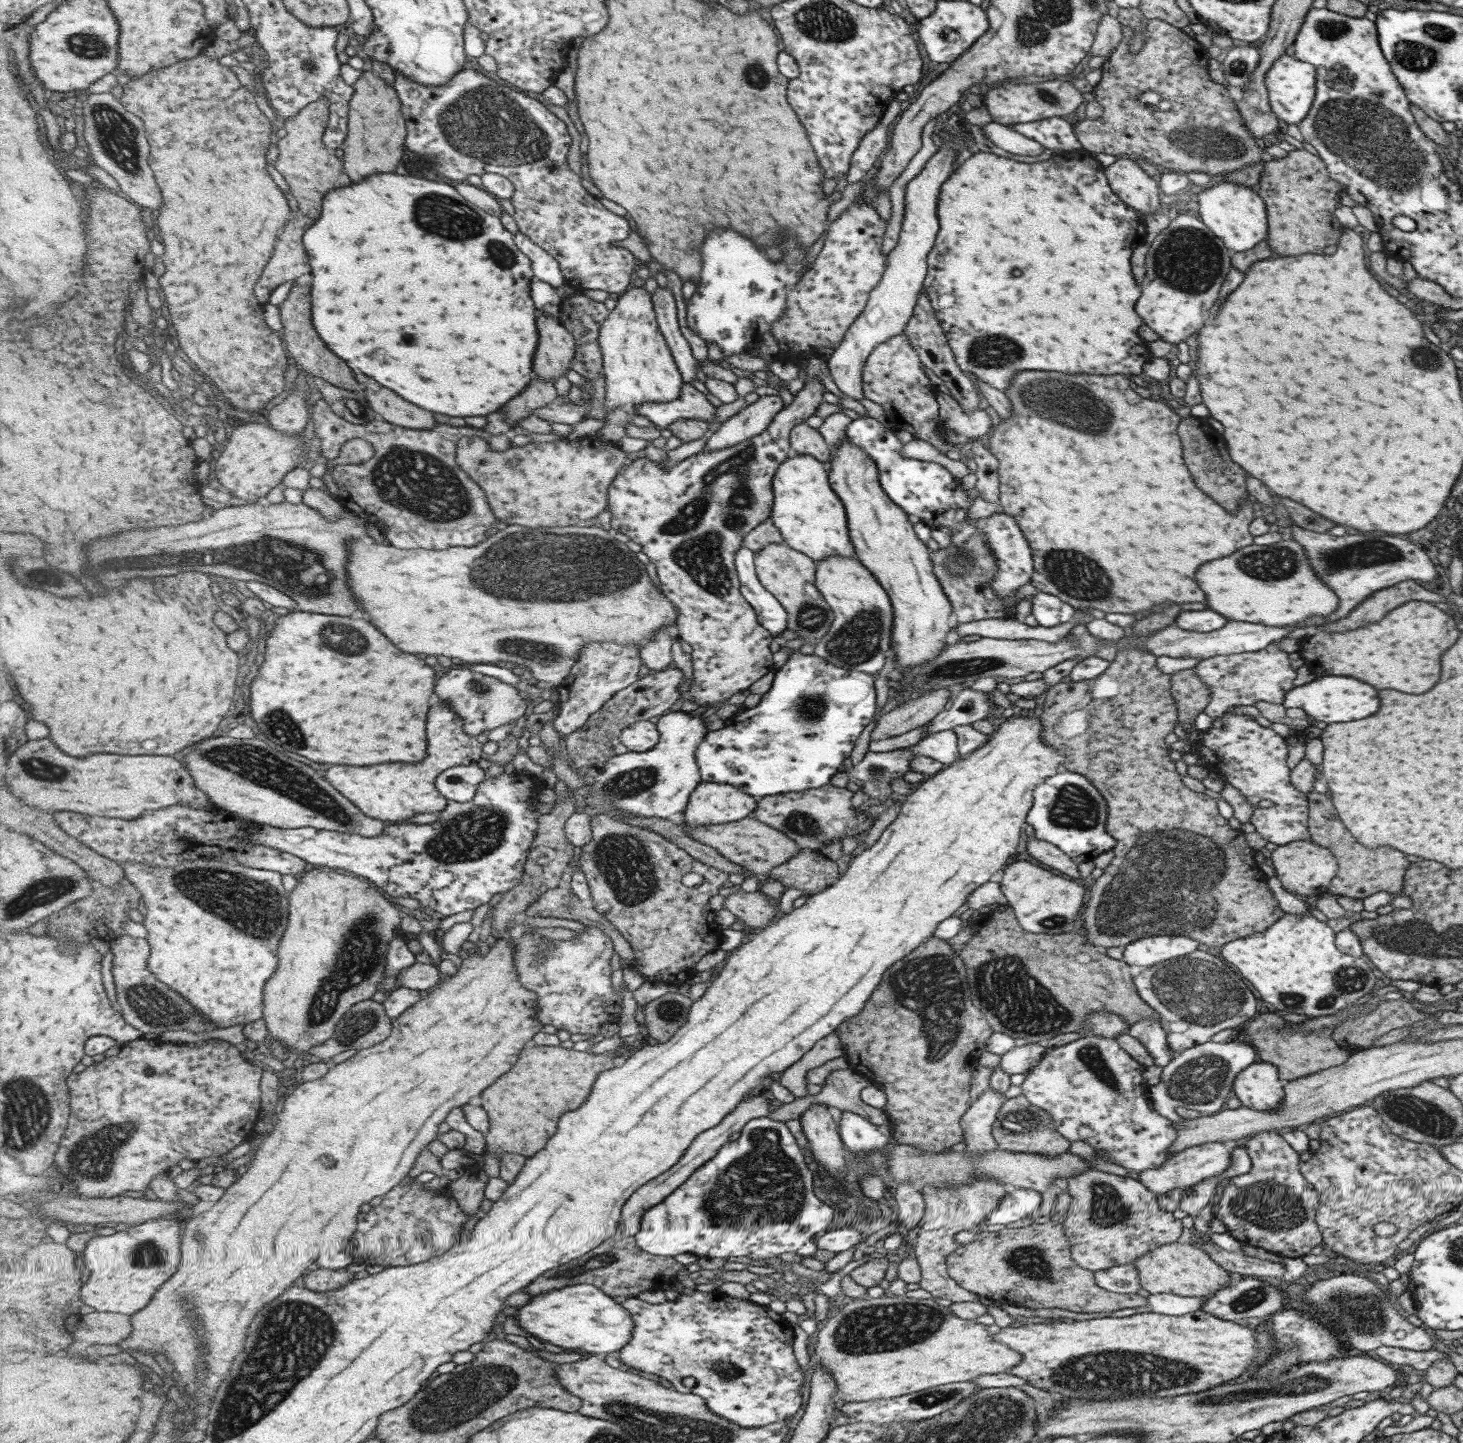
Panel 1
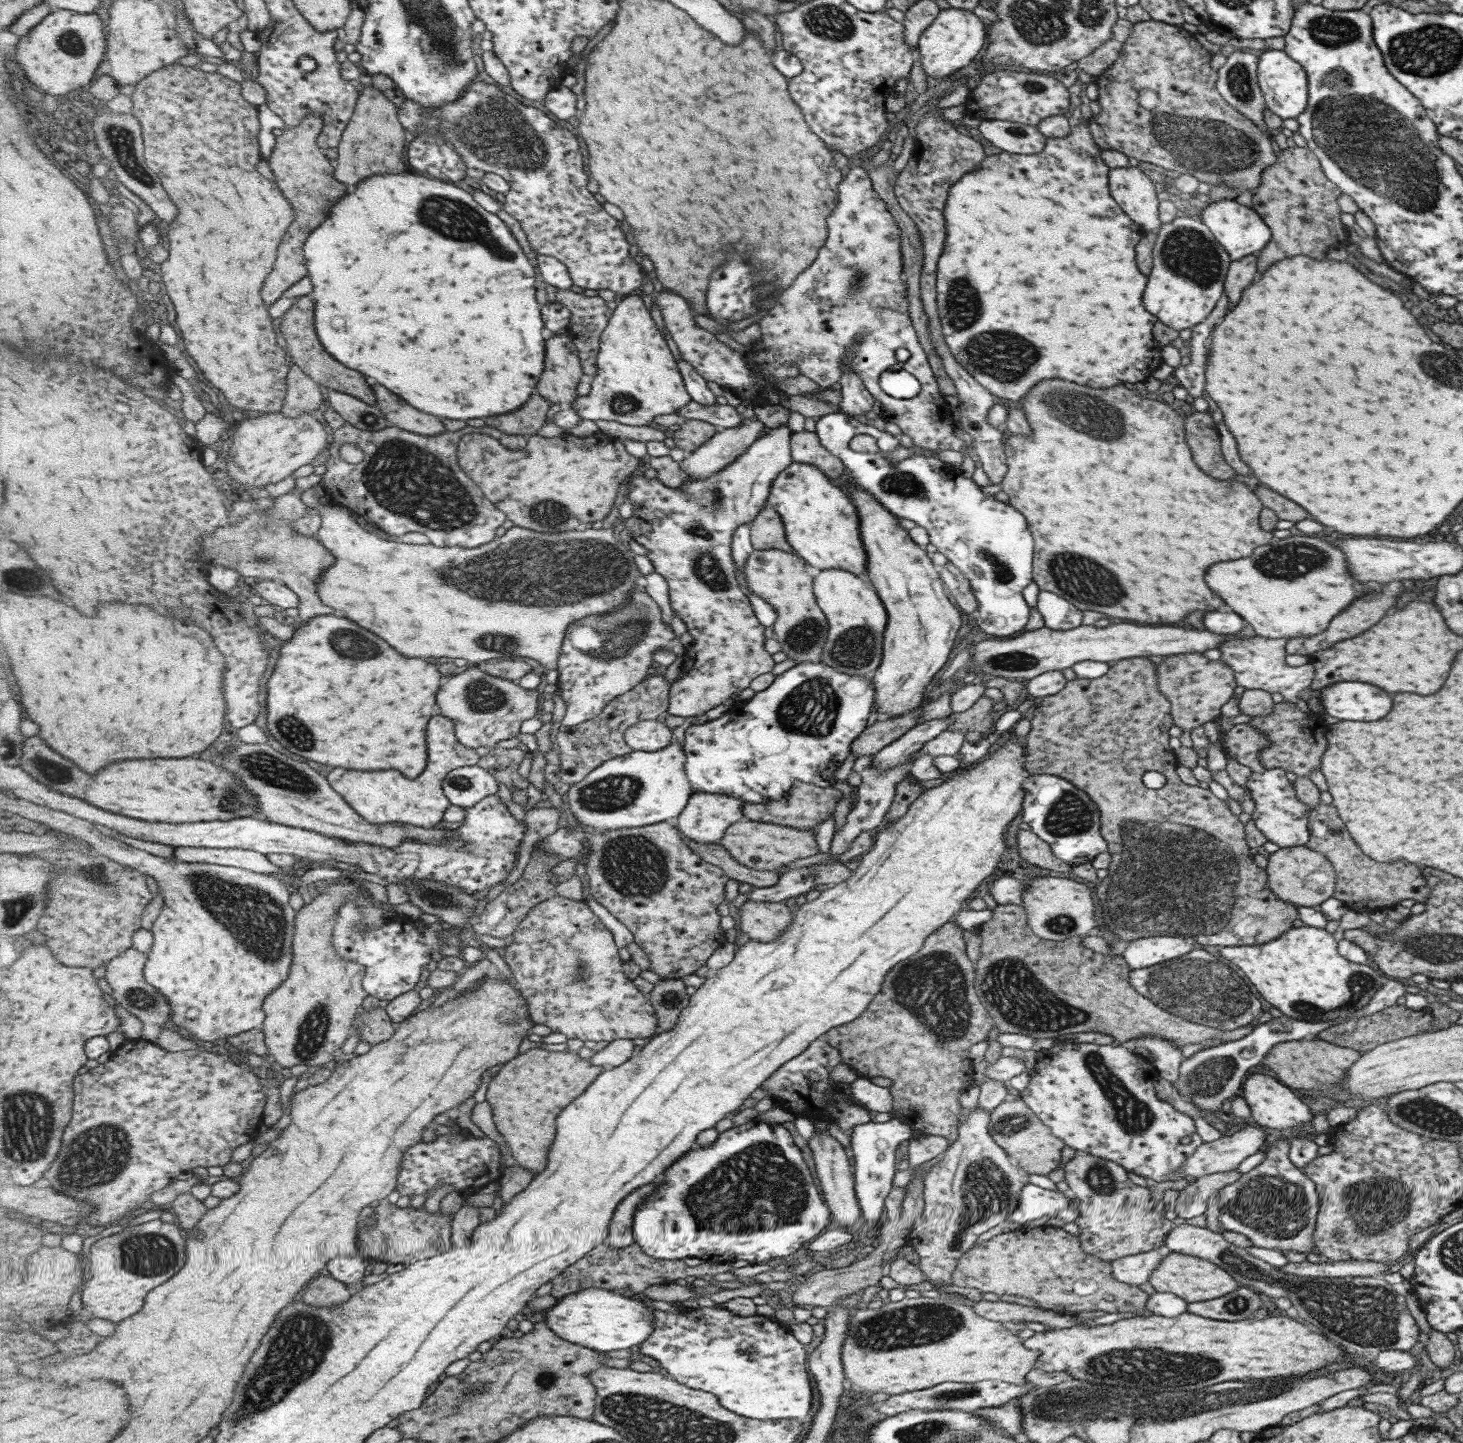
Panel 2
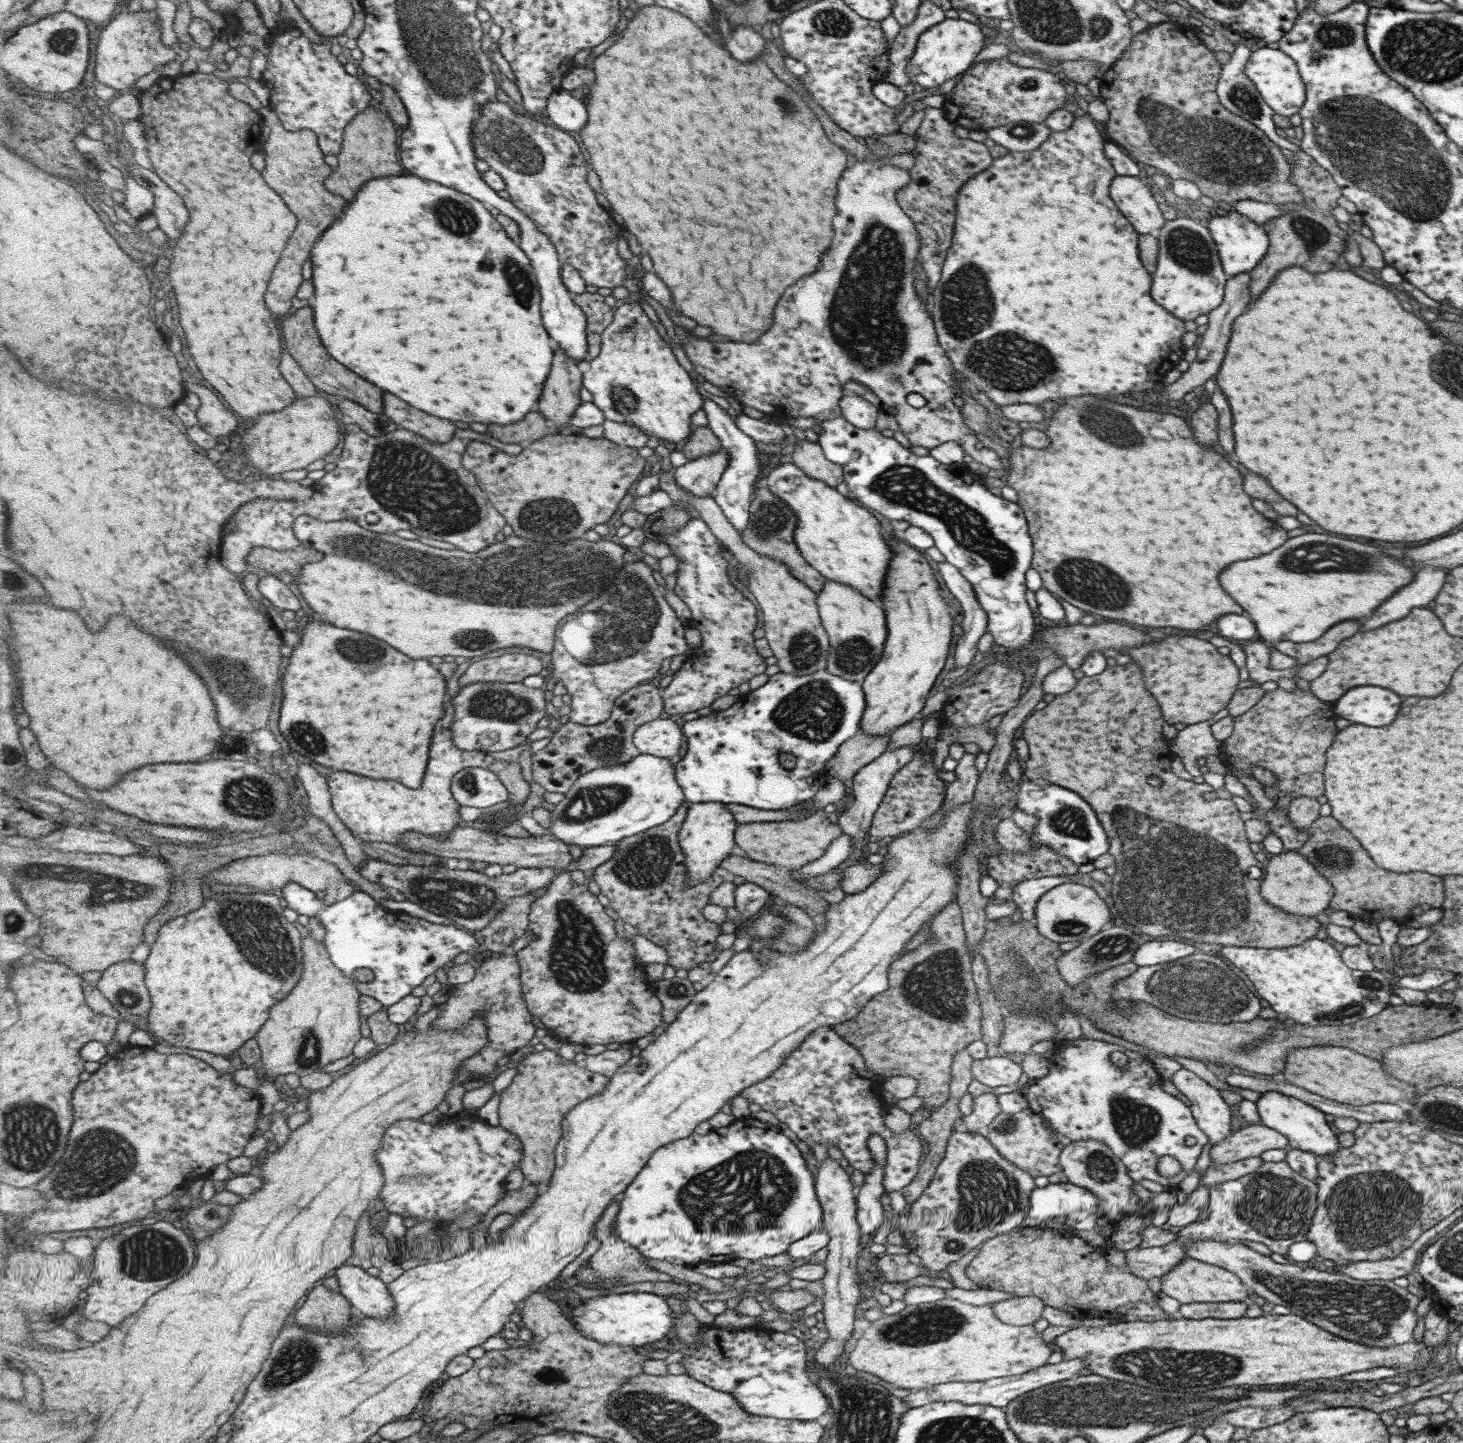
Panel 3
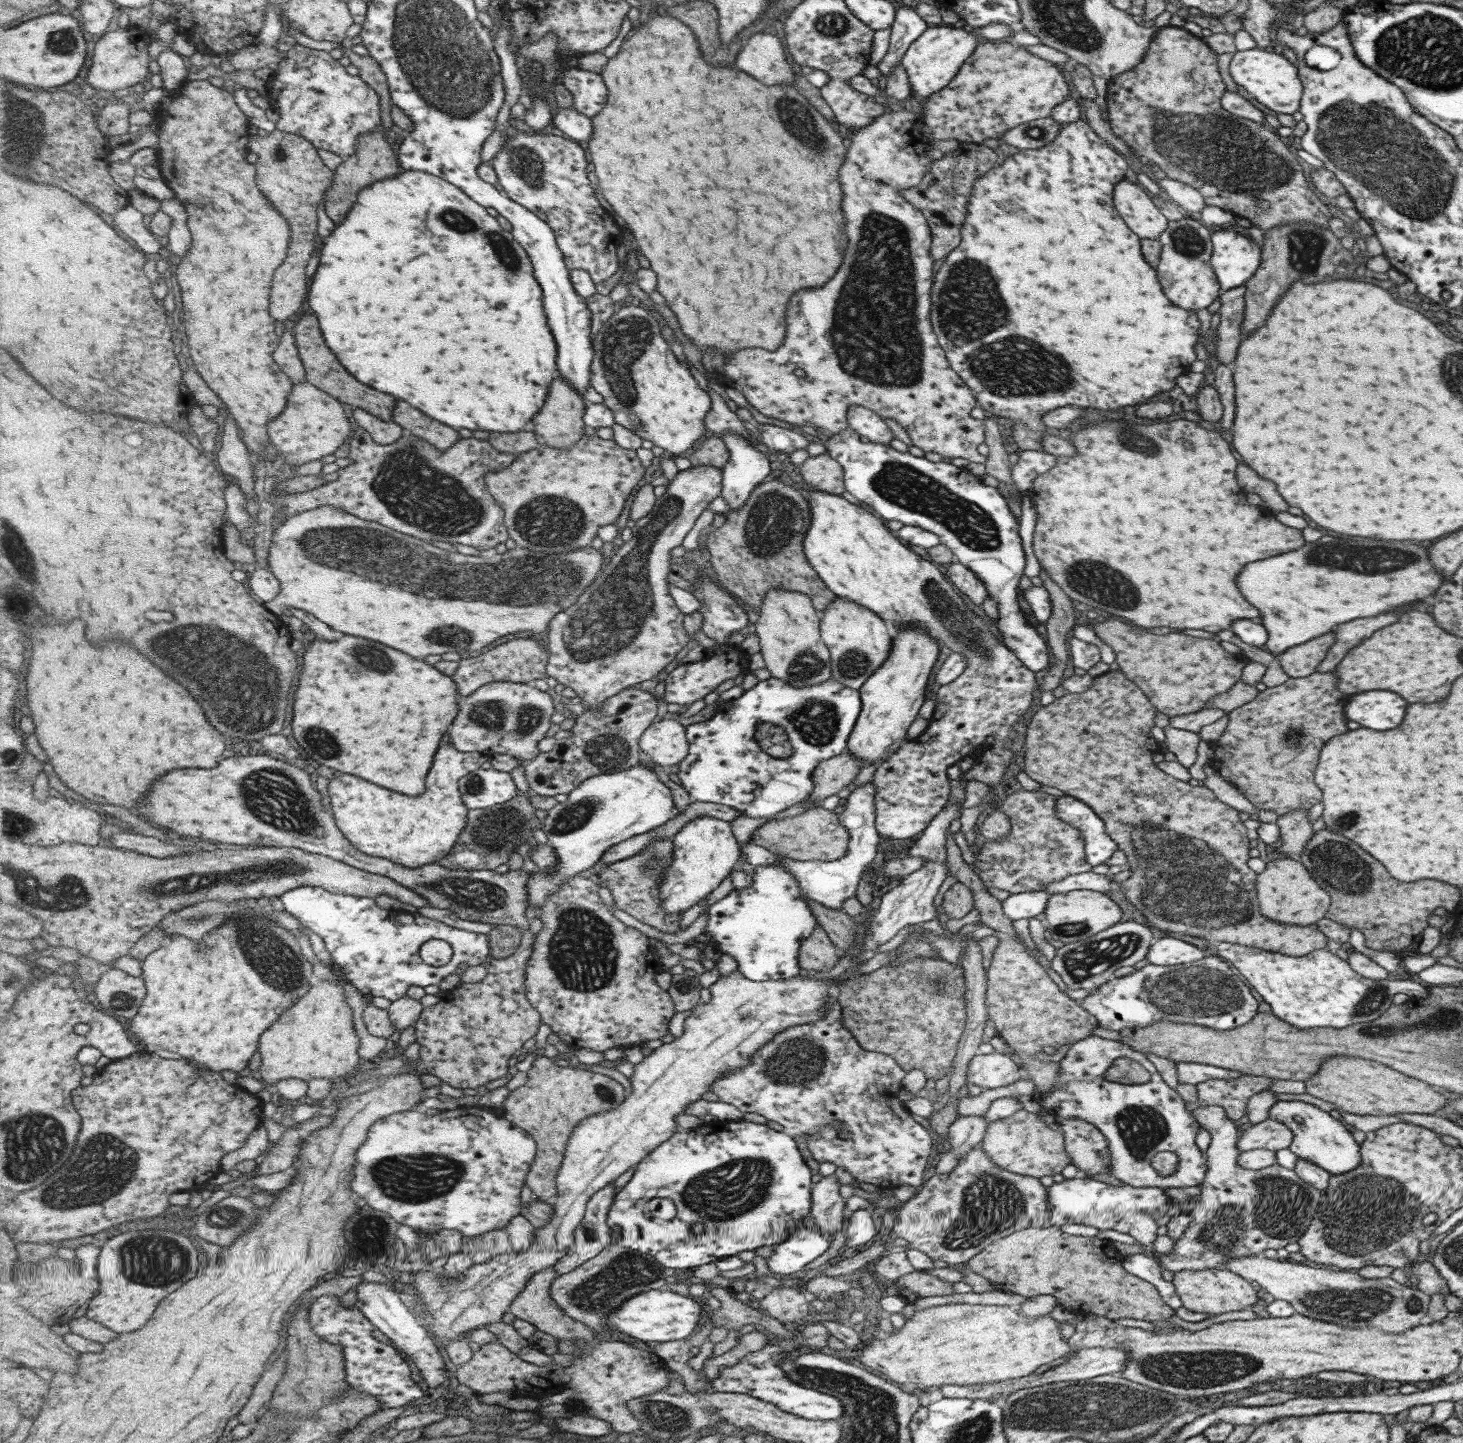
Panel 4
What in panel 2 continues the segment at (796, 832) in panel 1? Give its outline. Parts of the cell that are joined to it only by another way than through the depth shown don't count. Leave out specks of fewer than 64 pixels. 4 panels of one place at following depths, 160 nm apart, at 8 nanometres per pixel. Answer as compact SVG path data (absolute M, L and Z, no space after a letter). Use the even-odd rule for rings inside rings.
M795 782L789 795L783 799L765 804L746 803L744 807L745 818L755 822L787 825L789 828L801 828L803 830L816 828L825 818L833 814L833 808L839 800L842 800L841 797L841 792L832 786L821 788L814 784Z

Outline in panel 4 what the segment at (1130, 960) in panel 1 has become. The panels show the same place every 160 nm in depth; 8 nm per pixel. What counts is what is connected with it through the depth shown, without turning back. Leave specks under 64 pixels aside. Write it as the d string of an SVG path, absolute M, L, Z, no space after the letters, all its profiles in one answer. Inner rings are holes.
M1157 935L1156 941L1147 949L1144 959L1154 965L1168 968L1176 964L1185 964L1199 960L1203 952L1191 945L1169 936Z

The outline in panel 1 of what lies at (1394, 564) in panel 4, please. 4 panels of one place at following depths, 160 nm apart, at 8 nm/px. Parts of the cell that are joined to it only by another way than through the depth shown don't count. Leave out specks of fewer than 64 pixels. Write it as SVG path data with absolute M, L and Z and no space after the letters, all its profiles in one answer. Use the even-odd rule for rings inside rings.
M1282 538L1268 546L1251 543L1231 556L1201 564L1195 572L1195 584L1205 594L1207 608L1228 621L1285 628L1307 616L1325 616L1337 606L1335 593L1311 570L1307 557L1291 538Z

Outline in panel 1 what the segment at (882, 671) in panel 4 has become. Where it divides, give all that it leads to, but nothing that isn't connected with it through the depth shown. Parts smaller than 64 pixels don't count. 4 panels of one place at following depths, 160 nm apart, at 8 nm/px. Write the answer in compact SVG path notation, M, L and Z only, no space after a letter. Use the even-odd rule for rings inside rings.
M846 438L830 455L830 462L826 464L828 475L827 482L831 490L841 501L846 514L846 527L849 540L853 545L855 558L875 577L881 588L887 593L892 608L892 624L890 626L890 640L888 654L894 657L894 673L903 674L909 668L915 668L919 664L927 664L929 660L935 660L940 650L947 646L945 638L951 628L947 625L947 619L951 614L951 605L943 594L938 580L932 571L930 558L927 555L929 549L925 547L914 533L912 524L907 515L892 503L891 499L882 491L878 483L878 474L875 463L852 442Z

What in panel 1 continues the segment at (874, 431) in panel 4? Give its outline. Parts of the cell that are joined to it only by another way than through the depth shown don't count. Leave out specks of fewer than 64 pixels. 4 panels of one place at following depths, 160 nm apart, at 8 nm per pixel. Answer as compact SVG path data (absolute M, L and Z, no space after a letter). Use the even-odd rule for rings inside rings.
M940 146L935 154L925 162L917 176L907 182L904 190L904 212L898 240L895 248L886 257L882 277L875 288L868 292L864 310L847 327L838 345L826 361L831 380L839 391L851 399L858 401L864 398L861 390L861 368L863 368L863 363L869 352L877 344L901 334L912 315L927 272L926 257L931 251L933 238L937 234L935 204L937 204L945 178L948 178L952 173L952 164L955 159L955 150L951 146Z

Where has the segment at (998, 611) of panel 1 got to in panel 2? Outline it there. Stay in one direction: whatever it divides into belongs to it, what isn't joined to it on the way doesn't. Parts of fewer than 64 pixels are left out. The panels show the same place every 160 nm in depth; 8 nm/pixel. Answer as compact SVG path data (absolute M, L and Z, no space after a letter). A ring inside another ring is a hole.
M947 562L941 566L939 576L945 591L950 599L955 602L957 609L961 609L961 613L965 613L965 615L973 614L977 609L977 604L968 580L960 573L960 570Z

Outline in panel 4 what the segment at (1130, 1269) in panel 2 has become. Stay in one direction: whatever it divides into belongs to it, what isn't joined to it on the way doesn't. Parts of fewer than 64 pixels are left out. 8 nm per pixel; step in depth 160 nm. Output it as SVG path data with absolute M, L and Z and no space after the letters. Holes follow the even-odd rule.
M1201 1106L1193 1110L1195 1122L1209 1132L1211 1142L1205 1150L1207 1158L1206 1173L1201 1181L1200 1194L1197 1196L1196 1205L1190 1211L1191 1222L1173 1243L1173 1248L1168 1253L1157 1254L1159 1266L1169 1272L1198 1271L1205 1269L1223 1270L1227 1259L1238 1259L1242 1256L1261 1255L1263 1250L1279 1250L1286 1244L1297 1242L1298 1238L1309 1227L1309 1224L1318 1208L1317 1203L1322 1191L1303 1182L1293 1169L1287 1169L1279 1164L1273 1164L1259 1170L1239 1168L1237 1158L1239 1151L1235 1149L1237 1142L1237 1129L1234 1122L1227 1120L1219 1106Z

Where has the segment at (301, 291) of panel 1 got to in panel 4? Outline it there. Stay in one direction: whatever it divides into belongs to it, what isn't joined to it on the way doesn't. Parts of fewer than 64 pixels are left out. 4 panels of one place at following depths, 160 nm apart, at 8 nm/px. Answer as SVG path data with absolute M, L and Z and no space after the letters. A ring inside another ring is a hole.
M313 314L303 316L293 330L295 330L299 354L306 367L307 381L310 381L317 388L321 388L323 391L338 397L343 403L351 404L355 408L364 408L367 412L381 417L384 421L393 421L393 408L397 404L395 396L383 394L383 392L379 392L375 388L369 388L367 384L361 384L355 376L351 376L345 370L345 366L331 352L331 347L327 344L323 331L319 328L317 316L313 316Z

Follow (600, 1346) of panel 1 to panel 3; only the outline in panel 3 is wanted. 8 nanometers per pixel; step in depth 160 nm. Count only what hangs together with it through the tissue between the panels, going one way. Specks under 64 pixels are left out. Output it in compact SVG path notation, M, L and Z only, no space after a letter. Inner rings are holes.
M627 1292L604 1295L585 1300L571 1312L574 1324L585 1336L603 1344L622 1344L623 1346L643 1346L672 1334L675 1312L669 1308L665 1296L649 1292Z

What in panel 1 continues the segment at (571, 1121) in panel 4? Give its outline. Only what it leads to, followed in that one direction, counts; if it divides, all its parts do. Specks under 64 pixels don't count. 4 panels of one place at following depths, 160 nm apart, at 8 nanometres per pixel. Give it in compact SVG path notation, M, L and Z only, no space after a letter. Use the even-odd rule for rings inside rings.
M535 1044L533 1048L527 1048L519 1064L515 1064L507 1076L501 1076L499 1082L483 1092L483 1102L479 1102L487 1109L491 1124L491 1128L484 1134L485 1164L481 1169L485 1174L490 1178L500 1176L500 1158L503 1153L520 1154L530 1159L543 1151L558 1131L561 1116L583 1107L602 1072L615 1068L621 1061L613 1051L593 1054L573 1050L569 1044Z

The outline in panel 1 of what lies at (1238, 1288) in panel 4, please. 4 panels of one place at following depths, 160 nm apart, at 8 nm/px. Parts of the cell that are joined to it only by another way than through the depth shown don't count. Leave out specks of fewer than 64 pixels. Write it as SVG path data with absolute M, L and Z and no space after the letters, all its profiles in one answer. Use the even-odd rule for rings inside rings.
M1183 1239L1153 1248L1132 1261L1140 1288L1149 1294L1171 1293L1177 1296L1209 1296L1210 1292L1229 1286L1234 1276L1221 1268L1207 1253Z

